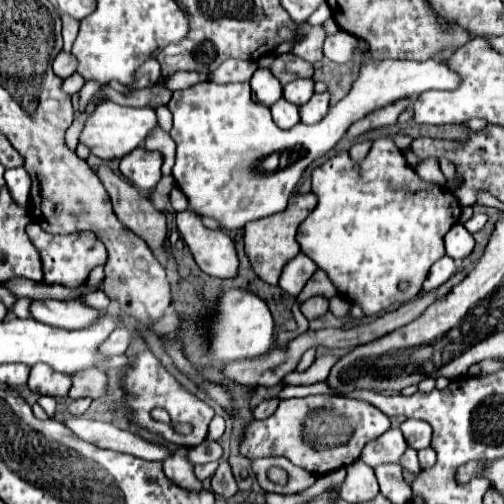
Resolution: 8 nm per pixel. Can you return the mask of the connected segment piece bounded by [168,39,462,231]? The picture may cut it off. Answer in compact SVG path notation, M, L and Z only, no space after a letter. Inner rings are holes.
M360 39L358 55L364 59L364 65L362 65L360 77L354 81L354 87L350 89L350 93L342 101L338 101L320 123L316 123L316 125L298 123L296 127L292 127L288 131L280 129L272 121L270 109L266 105L260 105L260 103L250 99L250 85L248 83L218 85L218 83L206 81L206 83L200 83L200 85L182 89L182 91L174 91L174 95L168 103L168 107L174 115L174 127L170 131L170 137L176 141L176 165L172 169L172 175L178 183L178 187L188 197L190 209L194 213L198 213L200 217L214 217L222 225L222 229L228 229L228 231L242 229L246 223L250 223L254 219L276 215L276 213L286 209L286 203L288 203L294 187L298 185L302 173L306 171L306 167L310 163L314 163L318 157L324 157L328 151L332 151L334 145L344 137L346 129L352 123L370 115L374 109L382 109L382 107L392 105L400 99L418 97L420 93L430 91L430 89L456 89L462 83L462 75L452 71L446 61L438 61L438 59L374 61L370 57L366 41L362 41L362 39ZM284 151L286 151L286 161L284 161L284 165L280 165L280 169L276 169L274 173L262 173L258 169L258 163L264 157L268 157L272 153L280 155Z

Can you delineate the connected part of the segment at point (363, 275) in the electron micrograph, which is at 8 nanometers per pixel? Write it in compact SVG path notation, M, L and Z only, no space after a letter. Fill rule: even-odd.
M392 139L374 141L370 153L360 163L352 163L348 153L338 153L316 167L312 171L312 193L318 197L318 205L298 227L296 241L302 253L328 273L338 291L346 299L358 301L368 317L378 315L396 301L410 301L420 293L430 265L446 255L444 235L458 223L462 211L454 193L422 181L416 171L402 161L402 153ZM400 281L408 281L408 289L398 289Z

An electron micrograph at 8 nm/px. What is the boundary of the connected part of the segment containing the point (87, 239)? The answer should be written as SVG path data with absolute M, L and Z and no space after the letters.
M30 223L26 227L26 233L40 251L42 269L44 269L44 283L50 283L50 285L64 285L64 287L76 289L88 279L88 273L94 267L106 263L106 259L108 259L106 247L94 237L94 233L48 235L46 231L42 231L42 227L38 223Z

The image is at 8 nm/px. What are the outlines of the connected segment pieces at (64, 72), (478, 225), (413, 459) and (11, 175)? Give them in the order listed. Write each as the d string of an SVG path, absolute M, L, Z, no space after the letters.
M58 53L58 57L54 59L52 69L60 79L66 79L76 71L76 61L74 61L74 57L70 53Z
M474 213L474 215L464 223L464 227L466 227L470 233L476 233L476 231L480 231L480 229L486 225L486 221L488 221L488 215L486 215L486 213Z
M406 449L406 453L402 455L400 465L402 465L406 471L410 471L412 475L418 475L418 473L422 471L422 469L420 469L420 463L418 463L418 455L416 455L414 449Z
M22 167L6 169L4 179L6 179L6 187L8 187L14 203L20 207L26 207L28 197L30 197L30 193L28 193L30 191L30 177L28 177L26 169L22 169Z

